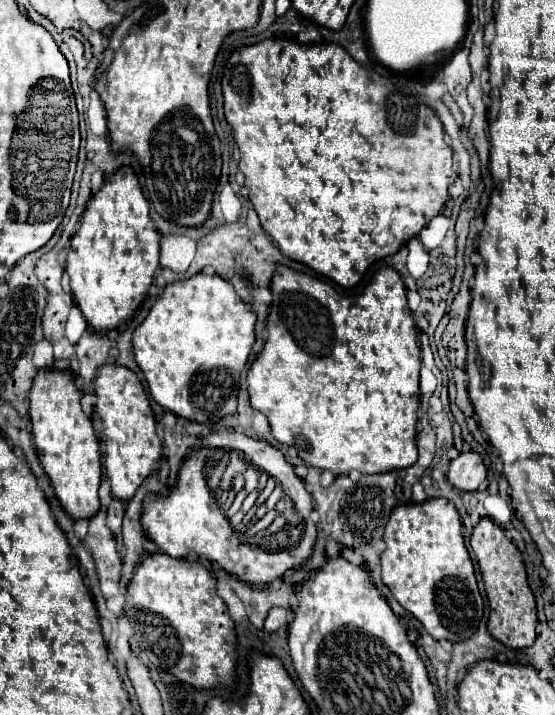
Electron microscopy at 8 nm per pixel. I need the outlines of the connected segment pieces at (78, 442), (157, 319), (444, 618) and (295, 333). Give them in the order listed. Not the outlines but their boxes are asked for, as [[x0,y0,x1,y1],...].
[[28,369,100,521],[132,273,254,423],[380,499,484,641],[248,265,420,473]]

